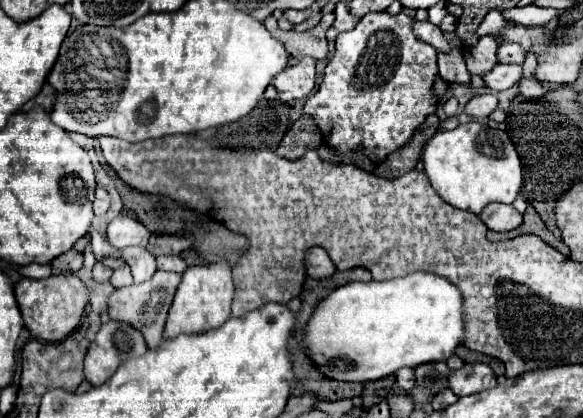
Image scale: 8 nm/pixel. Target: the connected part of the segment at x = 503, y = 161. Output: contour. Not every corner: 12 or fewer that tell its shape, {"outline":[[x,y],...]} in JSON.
{"outline":[[502,130],[436,132],[426,176],[454,208],[512,204],[522,164]]}

